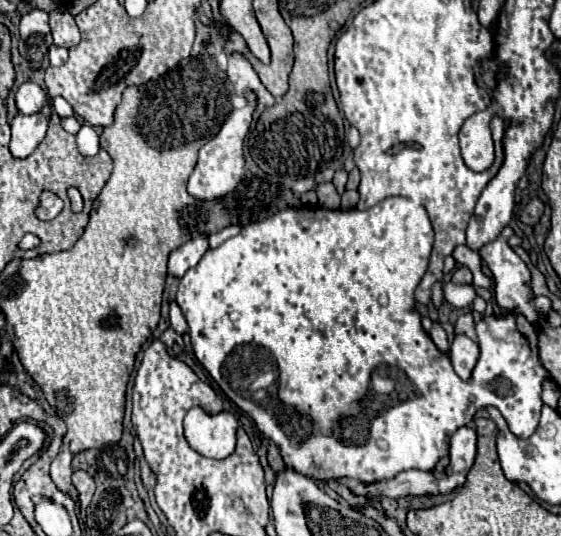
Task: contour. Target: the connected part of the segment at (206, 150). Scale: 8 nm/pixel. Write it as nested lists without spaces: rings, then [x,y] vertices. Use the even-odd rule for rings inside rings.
[[[249,94],[245,108],[243,110],[233,110],[229,114],[229,118],[225,120],[225,124],[221,126],[219,134],[213,140],[209,140],[207,144],[201,146],[197,166],[195,166],[195,170],[193,170],[191,178],[189,178],[189,184],[187,184],[189,194],[193,194],[195,198],[213,200],[213,198],[225,196],[227,192],[231,192],[241,182],[241,178],[245,174],[243,142],[245,142],[245,136],[247,136],[249,126],[251,126],[253,110],[255,110],[255,96]]]

